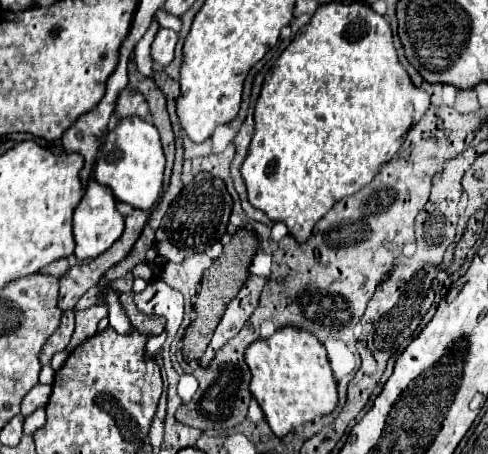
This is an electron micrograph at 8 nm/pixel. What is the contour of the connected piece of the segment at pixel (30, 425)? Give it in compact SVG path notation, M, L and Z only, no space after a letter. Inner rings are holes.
M42 406L42 408L38 408L34 414L30 414L30 416L24 420L24 432L26 432L26 434L34 434L44 422L46 422L46 410L44 410L44 406Z

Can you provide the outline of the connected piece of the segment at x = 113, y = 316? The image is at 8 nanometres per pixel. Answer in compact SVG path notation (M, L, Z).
M112 286L106 288L106 302L108 302L108 320L110 320L110 328L114 328L116 332L130 332L130 322L126 316L124 306L118 302L118 292L114 292Z

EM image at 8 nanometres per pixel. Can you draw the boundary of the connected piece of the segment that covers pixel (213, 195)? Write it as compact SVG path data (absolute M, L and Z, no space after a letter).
M196 174L192 184L184 186L180 194L170 202L170 208L162 220L162 230L166 238L184 252L204 252L214 242L220 242L226 232L228 218L232 212L232 196L226 190L224 180L214 176Z

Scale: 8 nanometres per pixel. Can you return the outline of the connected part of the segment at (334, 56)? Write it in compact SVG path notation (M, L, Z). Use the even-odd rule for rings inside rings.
M338 2L320 4L318 10L314 12L314 16L310 18L310 22L294 36L294 40L288 44L288 48L280 54L280 58L276 60L270 76L268 78L265 77L260 98L258 98L256 108L254 108L254 134L252 134L250 150L248 150L248 156L246 156L246 160L244 160L242 168L240 168L240 174L242 174L246 190L248 190L248 202L254 208L266 212L266 216L270 220L284 222L288 226L290 236L296 242L306 242L308 236L312 234L314 224L338 200L342 200L344 196L352 196L354 192L358 192L358 188L364 188L366 184L372 182L372 178L376 176L380 166L384 162L388 162L398 152L398 148L404 144L406 132L410 130L410 126L414 122L418 122L424 116L428 106L430 106L430 96L412 84L408 72L398 62L396 48L394 48L394 42L392 42L390 24L380 14L376 14L370 6L358 4L358 2L354 2L354 4L338 4Z

